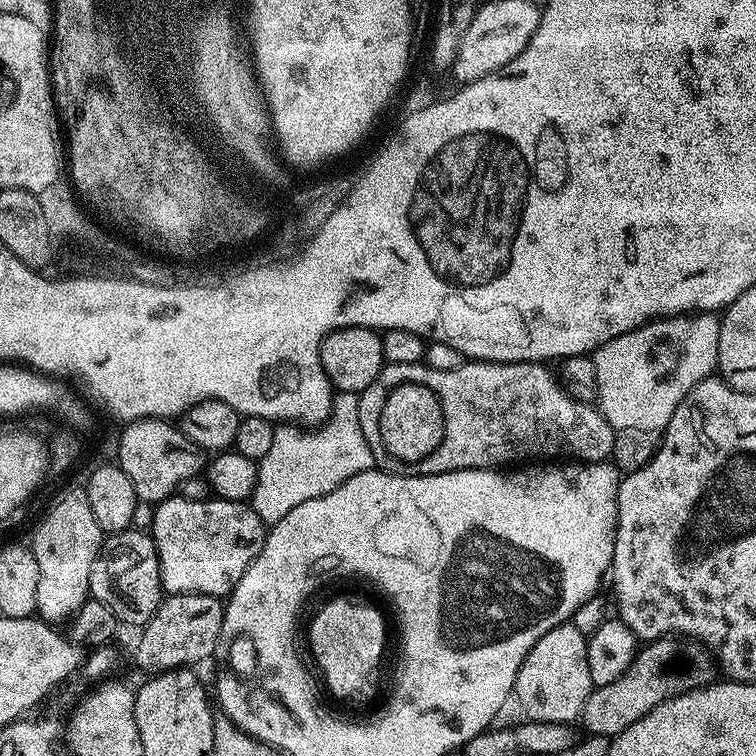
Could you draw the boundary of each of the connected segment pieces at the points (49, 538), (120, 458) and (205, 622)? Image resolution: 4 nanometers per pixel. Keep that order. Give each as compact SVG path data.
M83 487L68 492L44 517L32 536L30 547L38 562L38 602L36 612L41 617L70 618L90 599L90 570L100 546L106 539L94 513L90 510L87 491Z
M134 420L119 429L120 441L115 463L130 478L137 500L157 505L177 491L180 480L201 475L206 464L205 453L184 437L183 431L168 420Z
M182 592L169 595L161 599L158 610L149 618L148 623L143 625L140 641L136 644L136 664L145 668L145 673L155 674L169 672L172 668L196 666L199 660L204 660L216 651L218 634L222 630L222 618L224 617L224 604L221 597L207 596L197 592Z

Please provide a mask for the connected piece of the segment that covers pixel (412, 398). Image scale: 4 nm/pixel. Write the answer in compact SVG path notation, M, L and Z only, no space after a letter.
M404 383L389 392L379 418L383 448L388 455L415 464L428 457L444 437L444 415L437 396L418 383Z

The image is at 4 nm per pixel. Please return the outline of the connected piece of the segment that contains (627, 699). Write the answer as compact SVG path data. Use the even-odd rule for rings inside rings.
M673 634L649 640L637 651L622 678L601 688L593 687L582 715L583 731L609 738L622 734L622 730L634 726L638 718L646 718L646 714L650 714L654 706L662 706L662 702L670 698L717 683L716 672L718 673L717 657L695 639Z

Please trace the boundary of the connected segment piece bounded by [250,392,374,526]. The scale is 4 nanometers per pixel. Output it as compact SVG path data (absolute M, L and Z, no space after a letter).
M336 392L332 397L332 413L315 430L303 430L298 426L276 428L270 451L256 466L256 485L250 507L264 525L271 526L286 518L294 506L302 506L302 502L310 502L310 498L322 498L322 494L338 490L338 486L354 478L354 474L371 472L373 468L370 446L366 446L362 426L358 423L358 395Z

